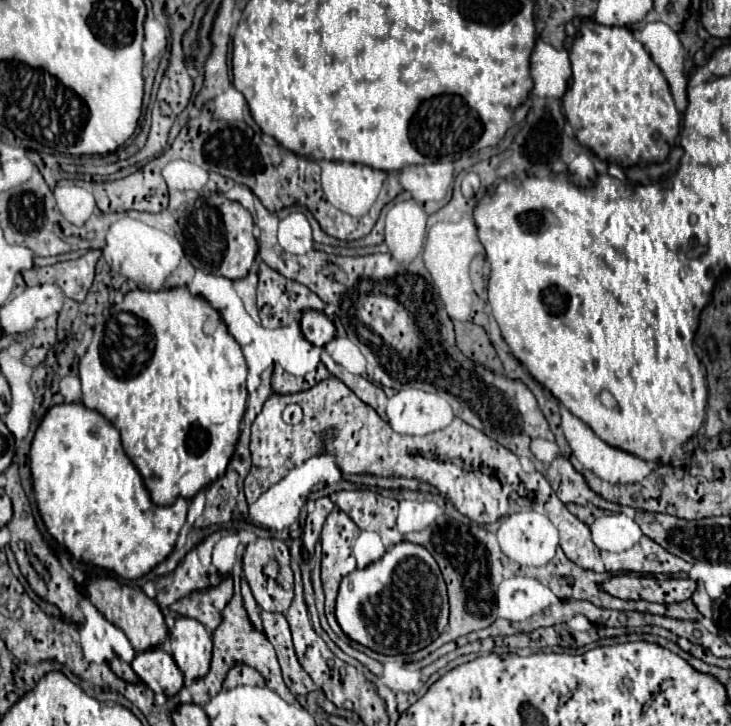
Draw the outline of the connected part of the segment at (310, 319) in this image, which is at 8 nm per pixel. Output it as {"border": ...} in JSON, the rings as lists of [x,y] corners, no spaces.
{"border":[[[307,310],[301,318],[301,330],[303,330],[303,336],[315,344],[315,346],[325,346],[327,342],[333,340],[335,336],[335,324],[323,314],[323,312],[317,312],[317,310]]]}

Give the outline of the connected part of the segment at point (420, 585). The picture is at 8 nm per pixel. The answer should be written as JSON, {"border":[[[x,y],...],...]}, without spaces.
{"border":[[[399,542],[373,564],[343,578],[337,596],[337,622],[355,642],[381,654],[413,654],[429,646],[447,626],[447,588],[427,548]]]}

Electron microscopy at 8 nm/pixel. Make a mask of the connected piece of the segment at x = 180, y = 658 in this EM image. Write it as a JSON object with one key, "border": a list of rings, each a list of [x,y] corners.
{"border":[[[177,618],[171,634],[171,648],[177,666],[185,676],[185,684],[203,678],[211,664],[211,632],[193,618]]]}

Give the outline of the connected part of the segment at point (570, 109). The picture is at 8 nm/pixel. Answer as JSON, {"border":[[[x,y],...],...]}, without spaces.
{"border":[[[583,20],[579,28],[581,36],[573,40],[569,48],[569,58],[573,66],[573,84],[563,96],[565,116],[575,132],[575,138],[585,148],[593,150],[605,162],[615,162],[621,168],[631,168],[639,162],[665,162],[675,140],[679,136],[681,116],[675,110],[675,102],[663,72],[655,66],[651,56],[645,52],[643,44],[635,40],[629,28],[599,26],[593,20]]]}

